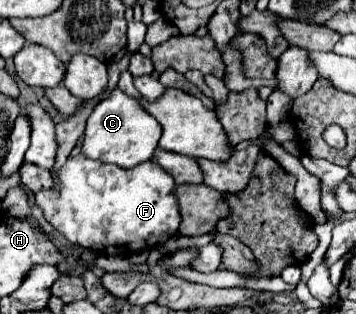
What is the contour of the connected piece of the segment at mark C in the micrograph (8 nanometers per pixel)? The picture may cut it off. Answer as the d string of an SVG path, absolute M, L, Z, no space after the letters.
M117 88L117 90L113 90L113 96L109 96L107 100L101 100L93 108L93 112L87 120L81 154L87 158L93 158L93 160L99 160L103 164L135 168L151 158L153 150L157 148L159 136L161 136L159 122L141 108L139 100L129 98L127 94L123 94Z

